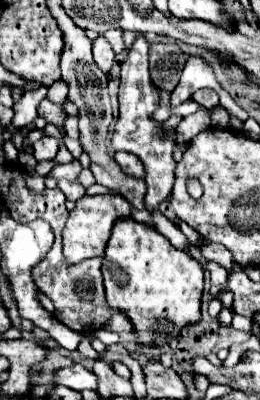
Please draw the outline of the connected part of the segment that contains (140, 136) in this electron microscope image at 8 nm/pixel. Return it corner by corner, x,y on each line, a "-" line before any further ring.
138,37
134,45
128,51
128,57
122,63
122,75
120,75
120,89
118,89
118,103
120,103
120,115
116,121
116,129
112,133
112,147
116,151
128,151
134,153
144,167
146,167
145,183
147,192
144,198
146,209
156,211
160,201
170,195
170,189
174,185
174,149
176,149
176,129
162,131
162,123
152,119
152,113
160,105
160,89
152,83
148,73
148,41
144,37

